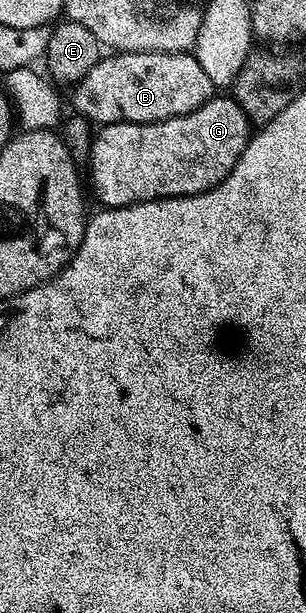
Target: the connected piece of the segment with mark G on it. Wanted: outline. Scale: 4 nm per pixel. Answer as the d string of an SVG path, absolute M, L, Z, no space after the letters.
M213 97L208 99L198 109L194 109L185 115L179 115L173 119L167 119L161 123L105 123L95 132L94 140L91 142L90 160L92 159L92 187L96 190L96 195L101 199L105 208L129 207L135 203L145 203L151 199L177 199L179 195L197 195L203 191L209 191L218 186L219 183L238 165L242 153L246 149L249 139L254 134L253 124L250 122L248 114L242 109L242 105L236 103L235 98L219 99Z

